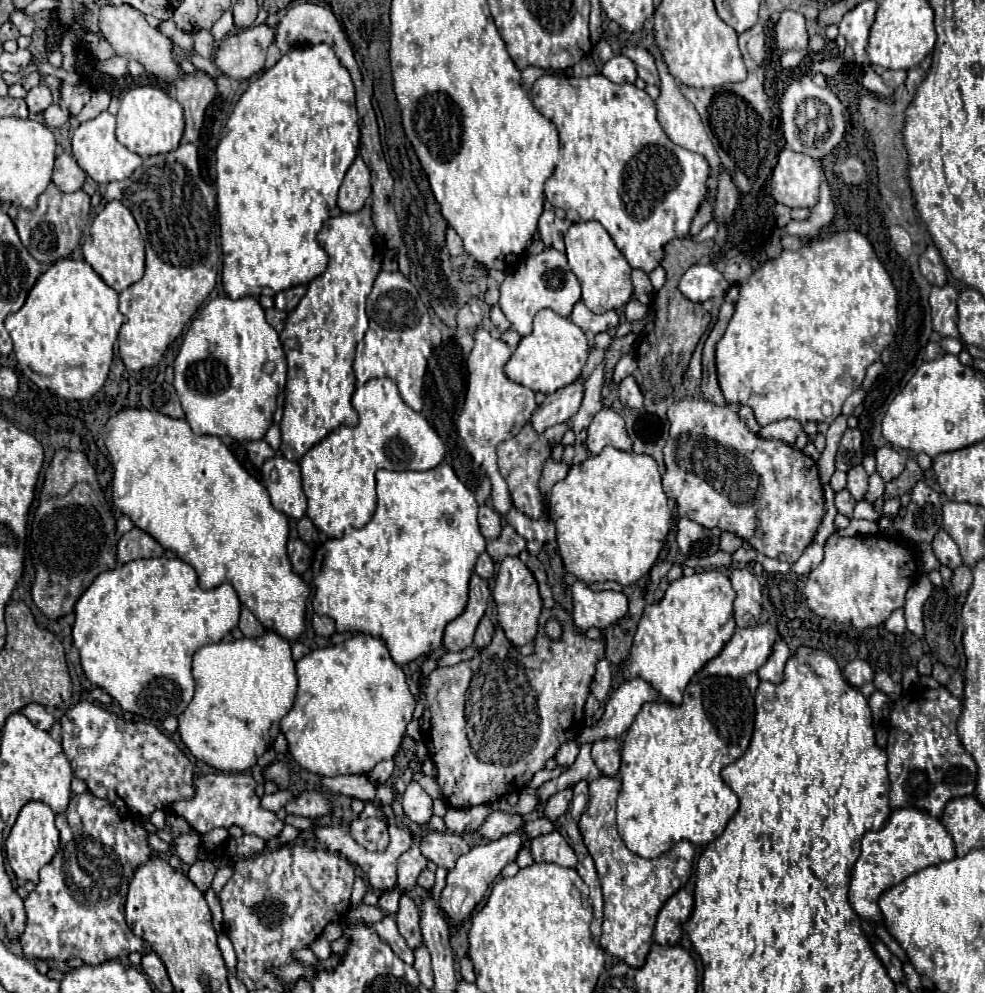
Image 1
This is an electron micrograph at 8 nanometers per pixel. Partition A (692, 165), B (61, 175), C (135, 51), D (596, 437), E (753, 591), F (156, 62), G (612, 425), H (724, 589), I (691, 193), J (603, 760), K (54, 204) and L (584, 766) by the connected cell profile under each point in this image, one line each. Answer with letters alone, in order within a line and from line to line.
A I
B
C F
D G
E
H
J
K
L

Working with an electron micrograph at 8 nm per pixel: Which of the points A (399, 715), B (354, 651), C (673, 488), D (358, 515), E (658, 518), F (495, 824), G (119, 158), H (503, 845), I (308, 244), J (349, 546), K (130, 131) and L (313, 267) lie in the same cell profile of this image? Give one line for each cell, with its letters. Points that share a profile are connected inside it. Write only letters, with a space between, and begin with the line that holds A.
A B
C
D
E
F
G
H
I L
J
K

